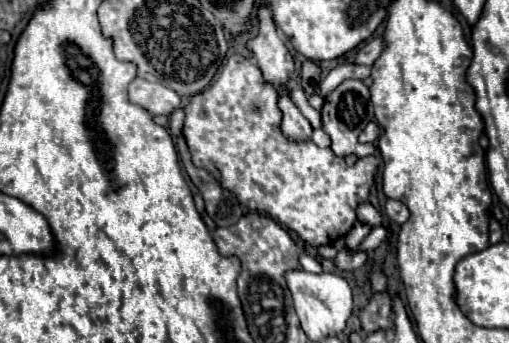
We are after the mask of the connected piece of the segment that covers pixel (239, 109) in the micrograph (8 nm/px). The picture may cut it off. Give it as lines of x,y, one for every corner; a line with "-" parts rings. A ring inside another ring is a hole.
240,54
230,56
230,58
226,60
220,76
216,78
216,82
214,82
208,90
194,94
184,110
186,110
186,120
184,120
184,130
182,130
182,134
184,134
186,144
188,144
188,148
190,148
194,166
204,168
204,170
208,170
210,174
214,174
214,178
218,178
220,186
226,186
226,190
230,190
244,206
248,206
250,210
268,214
270,218
274,218
276,222
280,222
286,230
292,230
306,246
314,246
314,248
316,248
316,246
324,246
324,244
334,244
338,238
346,236
346,234
352,230
352,226
354,226
354,222
356,222
356,206
368,198
368,192
370,192
370,188
372,188
372,184
374,184
374,170
378,168
380,158
378,158
378,156
366,156
366,158
360,158
354,166
346,166
344,158
336,156
330,148
318,148
318,146
316,146
314,142
310,142
310,140
306,140
306,142
294,142
294,140
286,138
286,136
282,134
282,128
280,128
280,124
282,124
282,112
278,110
278,90
276,90
276,86
274,86
272,82
266,82
266,80
262,78
262,72
260,72
260,68
256,66
256,62
252,62
250,58
244,58
244,56
240,56

